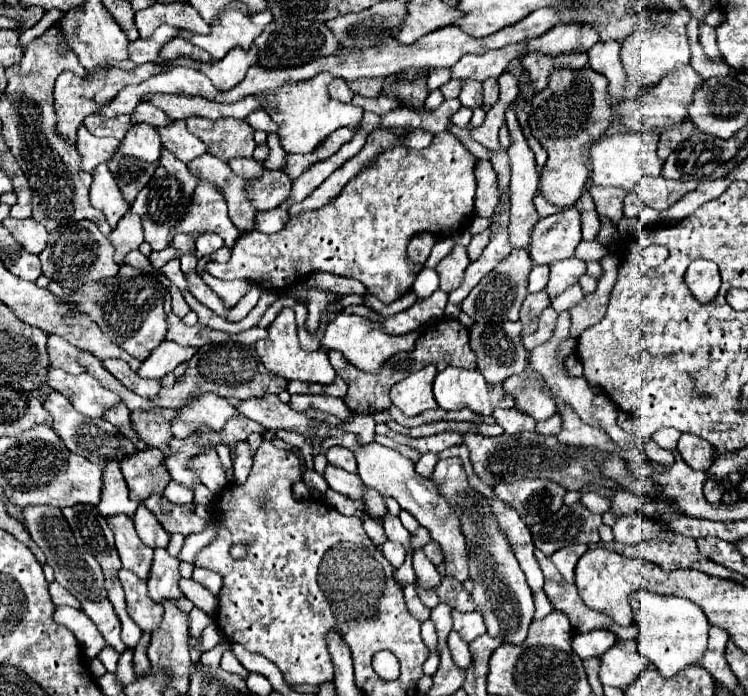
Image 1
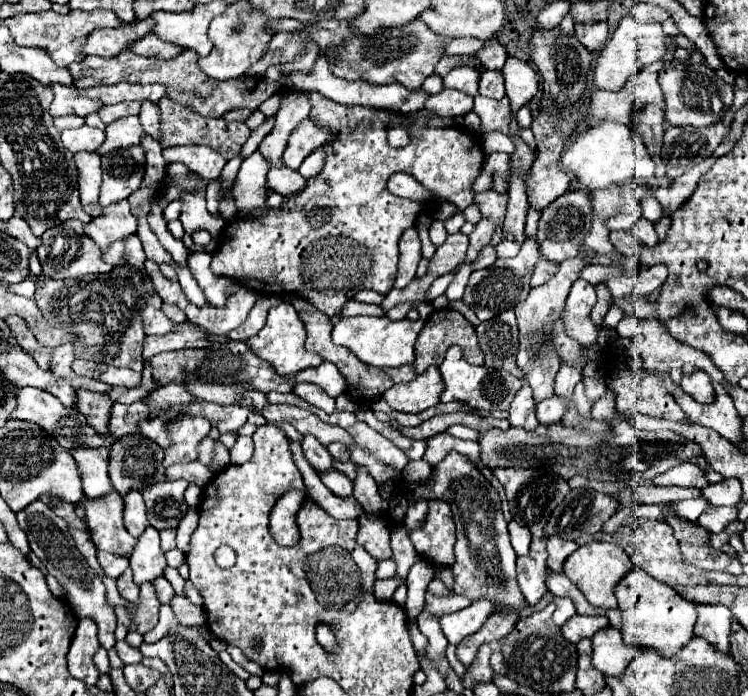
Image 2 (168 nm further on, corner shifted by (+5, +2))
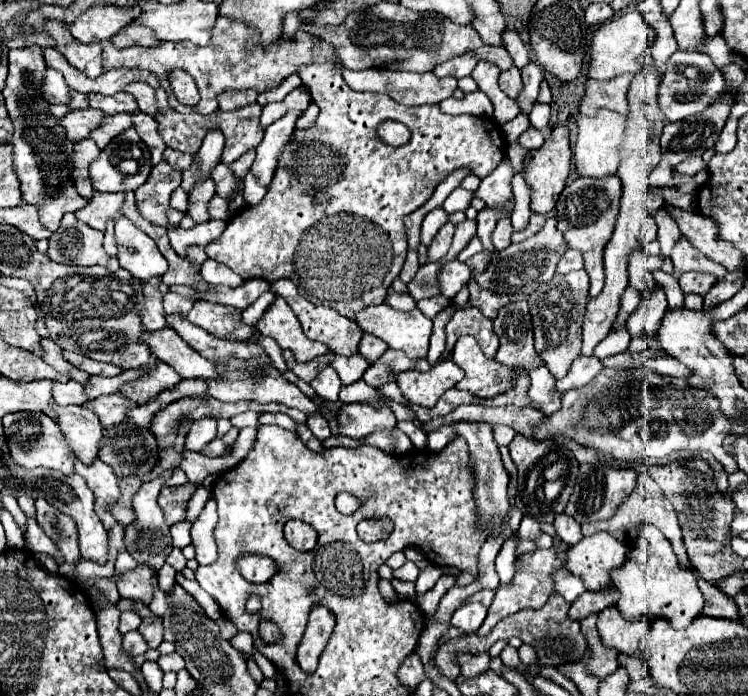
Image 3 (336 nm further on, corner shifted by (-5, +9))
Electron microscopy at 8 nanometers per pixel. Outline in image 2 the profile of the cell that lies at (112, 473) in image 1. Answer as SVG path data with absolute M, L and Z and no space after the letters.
M97 447L97 449L71 449L69 451L73 459L77 459L77 467L81 473L81 483L83 483L83 493L89 499L103 497L113 491L113 485L107 475L107 447Z

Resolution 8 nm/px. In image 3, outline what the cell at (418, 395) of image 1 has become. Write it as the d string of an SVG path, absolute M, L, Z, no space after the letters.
M443 360L437 366L433 366L429 372L417 372L417 370L407 370L401 372L397 378L397 386L401 388L403 396L417 406L435 406L439 396L453 388L461 378L463 370L451 360Z

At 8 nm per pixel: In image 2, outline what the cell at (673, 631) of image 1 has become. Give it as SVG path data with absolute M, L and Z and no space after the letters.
M633 567L617 585L615 585L615 597L617 597L617 609L621 611L623 619L623 641L629 645L637 645L641 649L655 649L665 657L673 657L691 637L693 627L697 621L695 605L681 597L673 587L659 583L651 575L647 575L641 567Z

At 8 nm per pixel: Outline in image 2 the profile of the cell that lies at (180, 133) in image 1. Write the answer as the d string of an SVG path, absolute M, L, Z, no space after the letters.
M143 101L141 103L141 111L139 111L139 121L143 125L143 131L147 135L151 135L153 139L161 139L161 133L159 133L159 109L157 105L153 105L151 101Z

